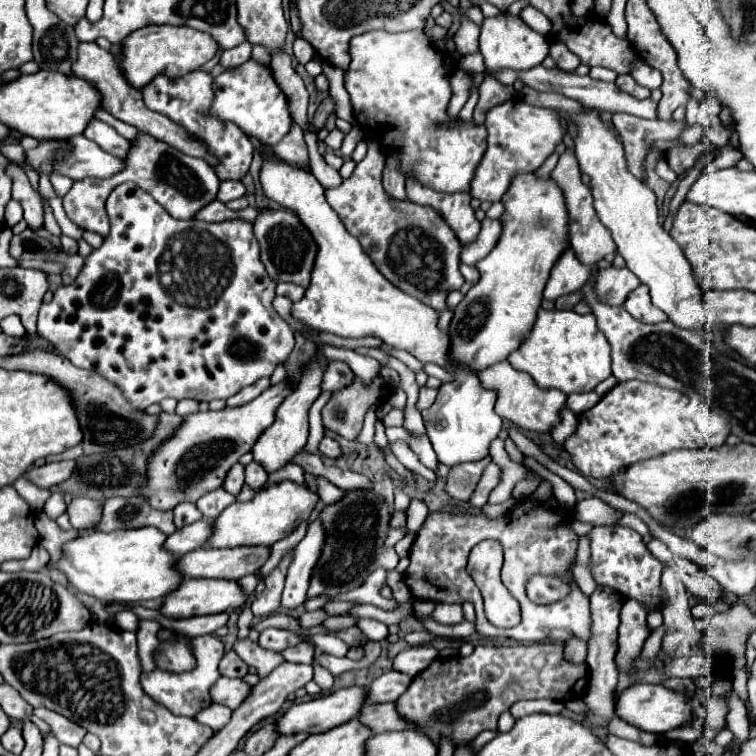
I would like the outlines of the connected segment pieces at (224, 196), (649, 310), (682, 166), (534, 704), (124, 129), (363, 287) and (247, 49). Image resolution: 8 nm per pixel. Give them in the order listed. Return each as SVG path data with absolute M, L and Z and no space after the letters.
M227 180L227 182L221 182L221 184L219 184L219 194L217 194L217 200L219 200L219 202L229 202L229 200L241 198L243 194L245 194L245 186L243 186L241 182Z
M641 284L637 290L633 290L629 294L629 298L625 300L623 304L627 308L627 312L639 320L639 322L645 322L645 324L659 324L659 322L665 322L667 320L667 314L661 312L659 308L655 308L651 304L651 298L649 298L649 288L645 284Z
M705 140L697 146L683 146L683 144L671 146L671 148L667 148L665 158L667 158L667 164L671 166L671 170L675 170L677 174L683 174L685 170L689 170L695 164L699 152L711 152L711 156L717 156L719 150L713 148L713 144L709 144L709 140Z
M549 699L521 700L509 709L515 719L533 713L558 714L565 708L564 702Z
M99 108L99 110L95 112L95 118L99 118L99 120L113 126L120 135L130 141L133 140L133 138L136 138L139 134L137 128L116 119L111 114L107 114L107 110L103 110L103 108Z
M249 136L249 140L263 160L259 172L263 194L279 206L297 214L297 218L303 222L317 244L311 282L305 296L293 304L293 316L315 330L331 332L343 338L379 336L385 344L407 350L421 362L443 366L447 362L449 336L447 332L441 332L437 328L439 314L417 298L403 294L379 274L379 270L359 246L359 240L347 234L339 216L327 204L323 186L311 172L283 162L273 154L271 146L265 146L257 138Z
M241 42L239 46L221 52L219 64L223 68L235 68L235 66L241 66L243 62L247 62L249 56L251 56L251 44L249 42Z

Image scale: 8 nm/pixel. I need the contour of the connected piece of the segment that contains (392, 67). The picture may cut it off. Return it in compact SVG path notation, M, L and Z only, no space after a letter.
M373 30L351 38L349 54L351 64L345 72L345 90L351 96L353 114L363 134L373 142L381 142L379 146L385 146L389 154L399 158L399 170L403 170L405 178L411 176L419 184L439 192L467 192L475 166L485 152L487 128L473 120L463 122L461 118L447 114L451 100L451 70L445 64L445 54L439 52L433 42L429 42L423 30L409 30L399 34Z

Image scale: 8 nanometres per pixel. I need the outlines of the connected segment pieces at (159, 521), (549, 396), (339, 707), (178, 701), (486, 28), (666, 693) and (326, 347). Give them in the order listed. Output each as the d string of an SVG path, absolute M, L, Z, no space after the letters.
M139 496L105 500L103 520L99 524L99 530L111 532L117 530L117 526L129 526L129 528L155 526L163 534L171 534L177 530L173 524L173 512L155 510Z
M507 360L485 368L483 372L479 372L479 376L495 376L493 382L481 382L481 384L485 388L497 390L495 410L501 418L511 420L513 426L531 432L551 432L553 426L561 422L561 412L565 408L567 396L559 390L541 390L539 386L535 386L535 380L531 380L531 376L515 370Z
M357 686L343 688L343 690L331 692L327 696L317 696L307 702L293 704L285 714L281 714L275 720L275 730L279 730L279 736L291 736L291 734L299 734L299 732L321 734L321 732L327 732L327 730L341 726L343 722L355 718L363 704L365 704L365 688L357 688Z
M197 636L191 640L195 658L197 658L197 668L191 672L183 672L183 674L171 674L171 672L163 672L163 670L153 670L141 676L141 686L143 690L159 704L163 704L165 708L169 708L173 714L177 716L189 716L195 718L195 714L203 708L207 708L211 704L211 686L213 682L217 682L221 678L219 672L219 662L225 656L225 646L217 636Z
M499 14L495 18L485 18L481 24L479 52L485 58L485 66L491 72L499 70L531 70L539 66L549 54L549 38L531 30L519 16Z
M633 684L625 688L615 700L615 714L627 724L653 734L663 734L673 728L679 728L691 720L691 704L689 700L673 690L663 688L661 684Z
M317 344L317 350L327 356L329 360L339 360L339 362L345 362L353 374L363 380L363 384L371 384L377 376L379 376L379 362L375 358L369 358L369 356L361 356L353 350L347 350L347 348L339 348L339 346L333 346L333 344Z

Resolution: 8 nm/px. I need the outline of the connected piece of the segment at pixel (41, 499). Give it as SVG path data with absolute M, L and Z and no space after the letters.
M23 476L15 482L15 490L19 490L21 498L27 500L27 504L31 506L33 512L41 512L47 498L51 496L51 490L41 490L37 486L31 486L31 482L27 478L23 478Z

